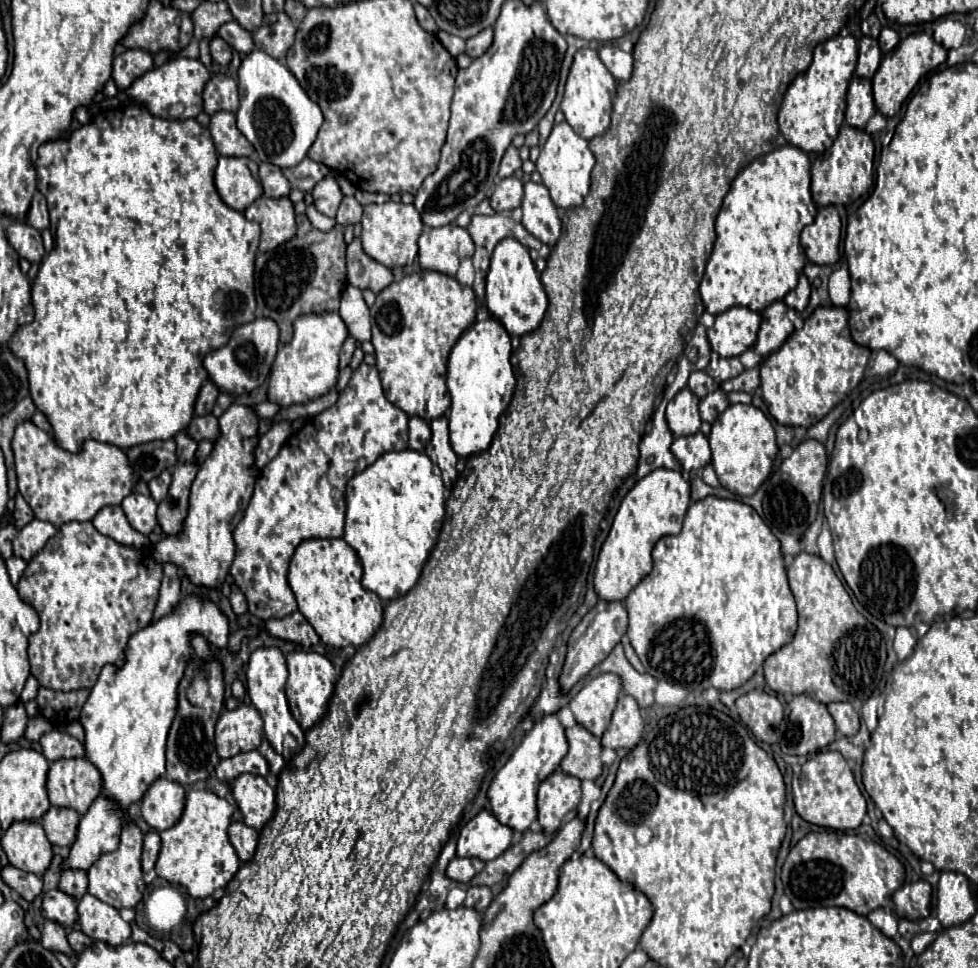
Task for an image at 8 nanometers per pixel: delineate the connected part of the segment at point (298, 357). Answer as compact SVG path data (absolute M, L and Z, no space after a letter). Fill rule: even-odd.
M337 311L301 315L293 327L293 339L283 349L279 349L269 381L269 401L281 407L307 403L335 387L339 375L339 351L349 337L349 329Z

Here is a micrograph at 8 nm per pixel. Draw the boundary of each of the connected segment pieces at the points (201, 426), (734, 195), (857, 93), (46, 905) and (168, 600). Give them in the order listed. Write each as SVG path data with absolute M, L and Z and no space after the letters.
M213 413L209 415L195 415L193 421L189 423L187 427L187 433L195 439L195 441L201 441L201 439L209 439L209 441L215 441L217 435L219 435L219 425L217 425L217 417Z
M785 145L755 159L739 173L739 177L735 177L731 191L723 201L723 209L715 221L717 239L713 253L707 261L707 271L699 286L699 293L707 313L719 315L737 305L761 313L767 305L771 305L773 301L783 301L783 297L791 289L795 289L807 259L799 243L799 235L803 227L811 225L817 213L817 207L811 199L809 183L811 183L809 157L805 151L793 145Z
M853 77L847 91L845 121L857 129L863 129L873 115L875 115L875 101L873 101L871 79Z
M51 889L43 895L43 905L41 905L43 917L51 921L59 921L65 927L71 927L79 913L77 913L77 899L73 895L67 895L61 889Z
M163 565L163 573L165 573L165 577L161 583L159 601L157 601L153 619L159 619L159 617L163 617L163 613L169 613L171 605L175 605L175 601L179 601L179 597L181 597L179 567L177 565Z

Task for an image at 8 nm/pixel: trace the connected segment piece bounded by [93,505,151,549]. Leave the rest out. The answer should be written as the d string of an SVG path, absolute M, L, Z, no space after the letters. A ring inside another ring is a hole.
M119 505L103 507L93 517L93 525L101 535L107 535L121 545L127 545L127 547L133 547L133 549L145 549L145 547L151 545L149 539L143 533L135 531L129 525L129 521L127 521L127 517L125 517L125 513Z

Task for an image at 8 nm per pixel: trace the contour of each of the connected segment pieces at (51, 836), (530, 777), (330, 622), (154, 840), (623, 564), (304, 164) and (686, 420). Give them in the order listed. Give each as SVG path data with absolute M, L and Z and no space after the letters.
M51 807L43 819L41 825L45 829L47 839L53 845L73 845L77 839L77 827L79 827L81 815L75 813L73 809L61 809L61 807Z
M555 713L543 715L533 725L533 729L527 731L521 745L493 777L487 793L491 803L491 813L495 813L495 817L503 825L509 825L513 831L527 831L529 825L537 819L537 789L553 771L559 769L563 757L567 755L567 749L569 743L559 717Z
M307 539L295 549L287 575L289 585L299 611L329 647L365 645L383 623L383 603L375 593L363 589L361 575L359 557L343 539Z
M149 831L145 835L145 845L143 845L143 871L151 871L155 867L155 861L157 861L157 855L159 855L159 849L161 849L161 837L157 831Z
M655 469L639 479L625 495L615 515L611 531L599 551L595 565L595 593L605 601L623 601L627 593L651 571L653 545L665 535L677 535L683 525L687 507L691 505L691 485L679 471Z
M305 157L299 165L295 167L287 167L283 169L283 175L289 179L293 189L301 189L301 191L311 191L325 175L329 173L329 167L317 161L311 161L309 157Z
M681 389L667 405L667 423L675 437L697 433L701 427L699 397L691 389Z

